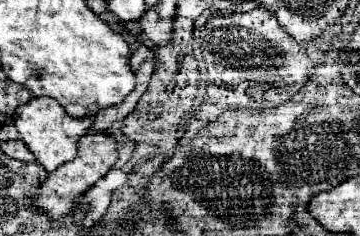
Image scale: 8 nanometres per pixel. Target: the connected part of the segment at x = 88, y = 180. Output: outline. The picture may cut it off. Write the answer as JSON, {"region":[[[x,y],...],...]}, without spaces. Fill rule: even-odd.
{"region":[[[87,133],[79,141],[79,153],[73,161],[67,161],[57,167],[57,171],[47,175],[47,181],[35,191],[35,205],[49,213],[53,219],[61,219],[75,209],[75,201],[85,195],[101,177],[109,173],[109,169],[117,161],[117,141],[107,133]]]}

